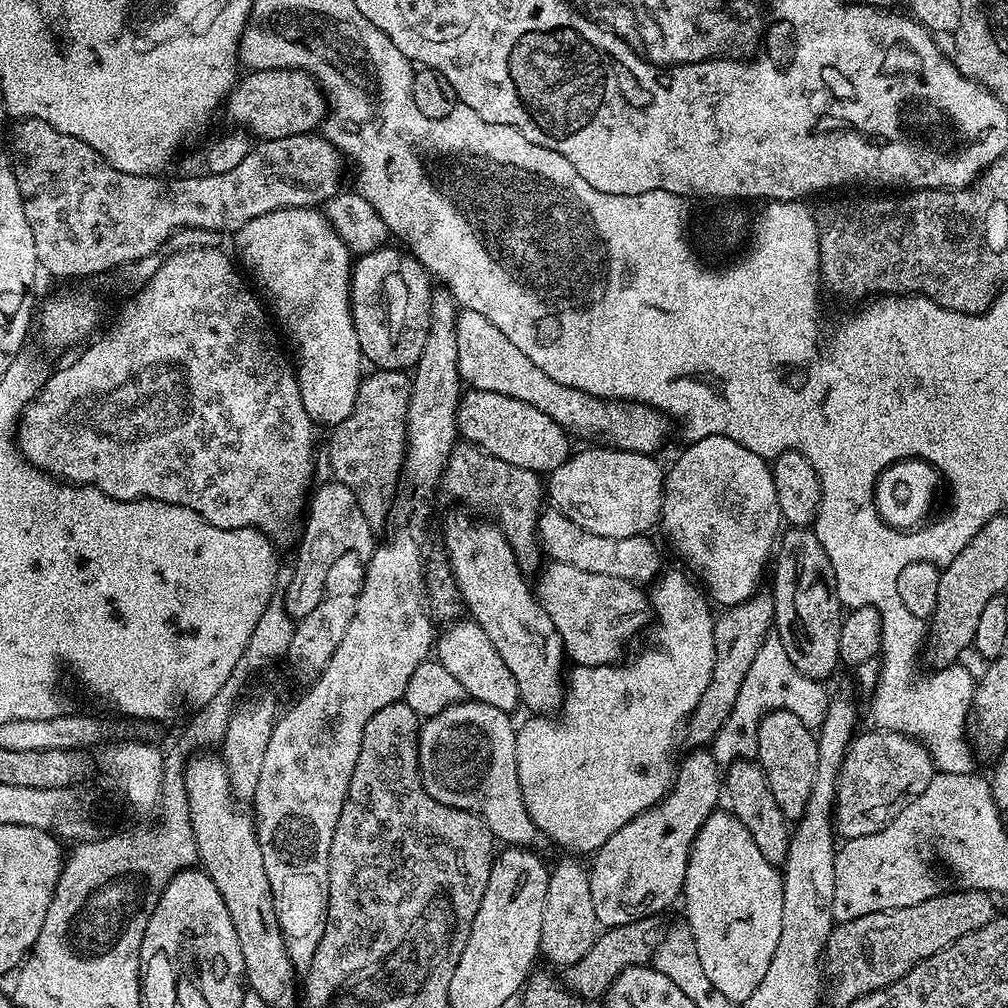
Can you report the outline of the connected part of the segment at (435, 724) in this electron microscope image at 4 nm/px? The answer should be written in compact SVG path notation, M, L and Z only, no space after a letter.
M471 698L456 701L427 717L421 723L420 735L416 737L416 764L420 767L420 781L432 798L451 808L466 810L479 816L492 831L497 841L508 846L527 846L531 832L536 827L528 817L528 811L518 786L518 766L516 765L516 730L509 713L498 710L498 706L483 704Z

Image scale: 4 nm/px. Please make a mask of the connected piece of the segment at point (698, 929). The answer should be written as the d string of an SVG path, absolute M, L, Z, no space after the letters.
M731 810L723 811L711 812L694 838L682 905L706 978L726 998L743 1002L758 990L782 935L784 877L758 850L739 818Z

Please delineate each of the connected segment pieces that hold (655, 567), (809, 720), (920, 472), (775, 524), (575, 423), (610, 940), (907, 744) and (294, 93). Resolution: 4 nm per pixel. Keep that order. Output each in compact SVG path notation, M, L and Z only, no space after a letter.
M553 506L541 511L537 522L538 543L545 553L552 555L557 564L578 566L578 570L590 570L590 574L610 574L614 578L633 582L651 582L661 575L660 552L647 539L647 535L628 538L608 538L578 526Z
M770 634L754 654L746 677L739 686L734 706L713 740L710 751L717 763L727 766L736 759L753 757L757 750L757 726L764 714L773 712L774 709L788 709L791 713L798 713L808 729L817 731L825 721L830 703L830 695L824 687L826 686L821 681L802 674L794 662L790 661L781 640Z
M904 452L904 456L892 456L888 464L876 468L872 488L868 488L868 508L880 520L880 528L888 528L892 536L920 536L920 532L936 528L940 520L960 516L960 496L956 496L952 476L936 460L920 456L920 452Z
M707 436L693 440L687 447L673 462L672 469L667 469L659 523L664 526L664 532L668 535L669 542L676 547L677 554L692 567L691 575L703 585L707 595L715 603L717 600L720 606L741 604L755 596L761 587L760 579L763 576L765 579L782 528L771 467L766 463L765 457L746 450L746 446L738 446L738 442L725 436Z
M465 308L456 313L456 338L458 340L458 370L460 379L469 389L477 392L506 394L532 406L538 406L565 430L580 436L601 436L605 445L630 452L656 454L668 436L669 417L651 404L637 404L634 400L609 400L606 396L586 394L577 388L554 382L490 318L478 310Z
M647 916L634 922L624 923L622 926L607 928L601 931L590 948L578 962L563 967L560 980L563 987L574 992L583 1000L601 999L613 984L618 974L630 965L645 964L651 961L653 953L664 932L663 919L660 916Z
M861 731L853 736L852 744L846 750L840 767L840 777L836 779L834 831L837 837L844 840L862 838L863 835L882 830L884 825L890 823L912 799L922 794L930 784L932 776L937 773L931 754L920 741L913 740L910 736L903 736L901 732L871 731Z
M271 68L270 70L252 70L249 76L239 81L226 97L226 108L237 120L241 129L247 130L253 137L273 140L274 138L286 138L287 136L303 136L313 133L317 126L323 125L326 115L326 97L320 91L319 84L306 72L300 72L297 68Z

